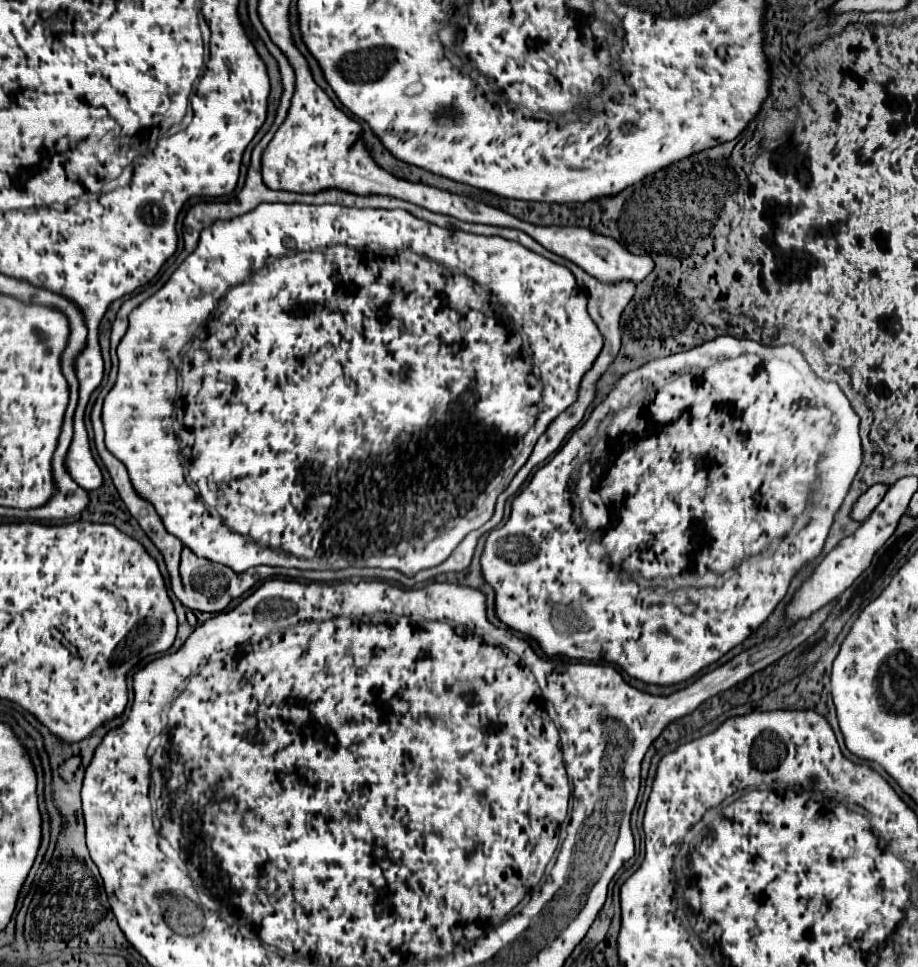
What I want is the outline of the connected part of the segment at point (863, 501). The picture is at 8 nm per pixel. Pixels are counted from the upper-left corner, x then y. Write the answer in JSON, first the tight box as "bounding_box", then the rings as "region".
{"bounding_box":[849,483,887,521],"region":[[[877,483],[877,485],[869,487],[869,489],[855,501],[855,505],[853,505],[849,517],[851,517],[853,521],[865,521],[865,519],[871,515],[871,511],[879,505],[879,501],[883,499],[885,491],[887,491],[887,485],[883,485],[883,483]]]}

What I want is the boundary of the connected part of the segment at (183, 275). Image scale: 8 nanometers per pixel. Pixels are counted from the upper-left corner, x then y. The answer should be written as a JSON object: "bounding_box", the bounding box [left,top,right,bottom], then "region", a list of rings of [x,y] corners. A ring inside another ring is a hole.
{"bounding_box":[101,203,603,577],"region":[[[263,203],[259,205],[257,209],[253,209],[249,215],[239,215],[237,219],[229,219],[229,221],[217,221],[213,225],[209,225],[209,229],[201,231],[201,239],[199,239],[199,245],[197,249],[177,267],[177,271],[169,277],[169,281],[155,293],[151,295],[149,299],[145,299],[137,309],[131,311],[129,315],[129,329],[125,333],[125,337],[121,339],[119,347],[117,347],[117,355],[119,355],[119,375],[117,375],[117,381],[113,385],[113,389],[107,393],[105,401],[103,401],[103,413],[101,413],[101,421],[103,421],[103,431],[105,431],[105,445],[107,449],[127,467],[129,471],[129,479],[133,483],[133,489],[137,489],[137,495],[143,497],[145,501],[149,501],[157,515],[161,517],[165,529],[175,535],[177,539],[181,539],[183,545],[187,545],[197,557],[205,557],[209,561],[215,561],[215,563],[221,563],[221,565],[227,565],[231,567],[233,571],[237,573],[243,573],[247,571],[249,567],[257,567],[257,565],[271,565],[271,567],[295,567],[295,569],[345,569],[349,565],[359,565],[359,567],[379,567],[379,569],[397,569],[401,571],[403,575],[409,575],[413,577],[415,573],[423,571],[423,569],[431,569],[431,567],[437,567],[441,565],[451,553],[453,549],[463,541],[463,537],[469,533],[469,531],[475,531],[479,529],[481,525],[485,525],[491,517],[493,517],[493,511],[495,511],[495,501],[497,497],[509,487],[511,479],[515,477],[515,473],[527,463],[537,439],[545,433],[545,429],[549,427],[549,423],[561,415],[561,411],[565,411],[571,403],[575,403],[577,399],[577,391],[579,391],[579,383],[583,379],[583,375],[587,371],[591,371],[597,355],[601,353],[603,349],[603,335],[601,331],[597,329],[597,325],[593,323],[593,319],[589,317],[587,313],[587,295],[577,289],[577,283],[575,283],[575,277],[573,273],[563,267],[563,265],[557,265],[529,249],[525,249],[523,245],[519,245],[517,241],[507,241],[503,237],[485,237],[485,235],[475,235],[475,233],[467,233],[467,231],[457,231],[457,229],[445,229],[445,227],[439,227],[435,223],[429,223],[429,221],[423,221],[423,219],[417,219],[413,217],[411,213],[407,213],[405,209],[349,209],[349,207],[341,207],[337,204],[323,204],[323,205],[306,205],[301,203]],[[381,247],[391,247],[391,249],[413,249],[413,251],[381,251]],[[193,339],[193,343],[189,345],[189,349],[185,351],[185,355],[181,357],[181,349]],[[179,363],[183,367],[183,389],[181,389],[181,399],[179,399],[179,405],[177,405],[177,419],[179,423],[183,425],[183,435],[181,437],[181,443],[178,439],[175,439],[175,433],[173,433],[173,422],[174,422],[174,409],[175,400],[178,398],[178,372]],[[181,445],[183,445],[183,459],[185,459],[185,471],[183,471],[183,463],[179,459],[181,455]],[[185,473],[189,475],[189,481],[197,487],[197,491],[193,487],[187,485],[185,481]],[[409,491],[413,491],[413,501],[417,501],[417,507],[423,507],[423,511],[427,511],[425,515],[419,515],[419,509],[417,509],[417,517],[415,517],[415,507],[409,509]],[[461,491],[473,491],[473,507],[465,507],[465,511],[459,509],[457,501],[453,499],[449,503],[449,493],[461,493]],[[437,515],[437,517],[443,517],[443,521],[439,521],[439,525],[435,525],[435,529],[425,529],[427,523],[431,521],[431,517]]]}

